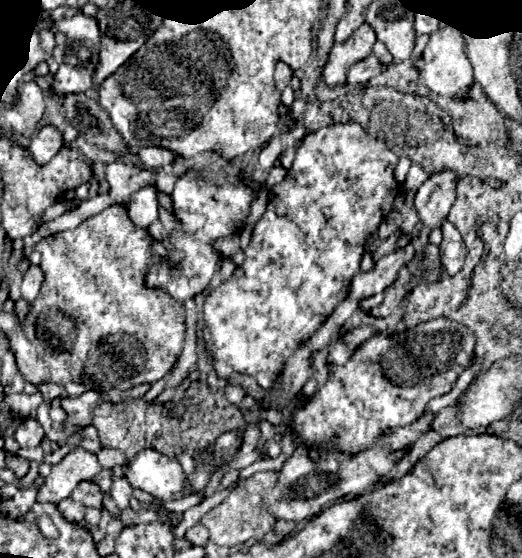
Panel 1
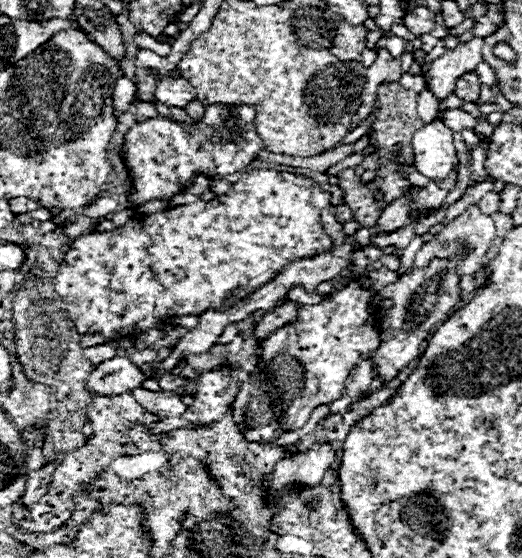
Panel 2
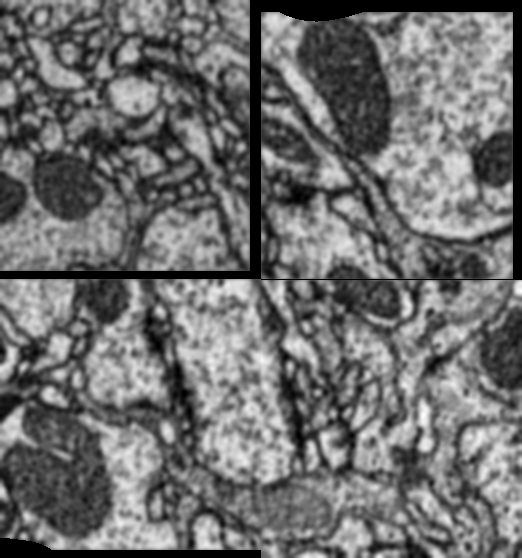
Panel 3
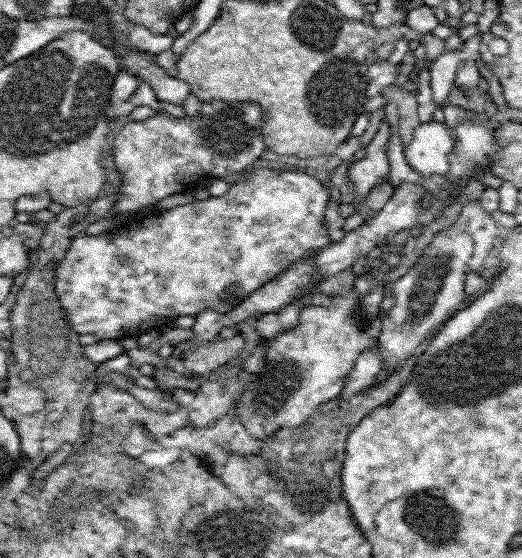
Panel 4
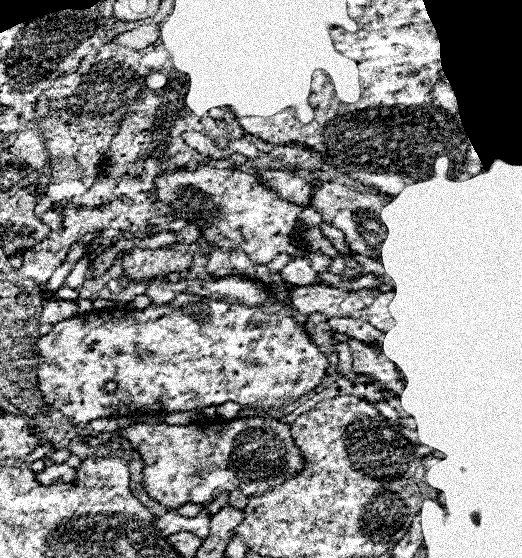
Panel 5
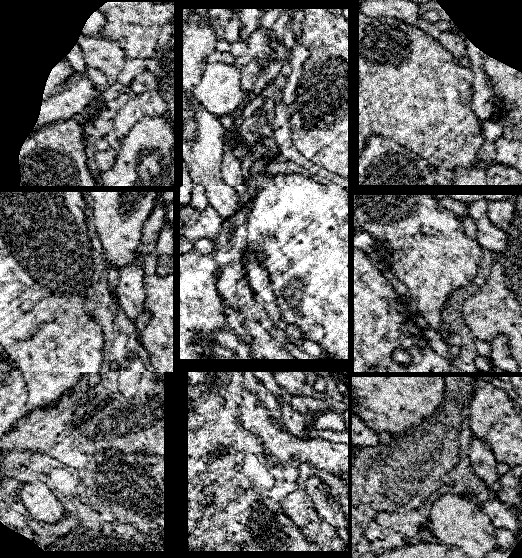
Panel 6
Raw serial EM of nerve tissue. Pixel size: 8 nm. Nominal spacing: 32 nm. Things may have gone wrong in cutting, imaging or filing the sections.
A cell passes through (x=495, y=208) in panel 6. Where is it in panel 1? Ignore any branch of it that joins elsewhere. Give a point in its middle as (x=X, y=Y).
(x=156, y=158)

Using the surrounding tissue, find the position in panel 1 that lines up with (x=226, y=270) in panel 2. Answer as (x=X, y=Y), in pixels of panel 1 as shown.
(x=309, y=288)

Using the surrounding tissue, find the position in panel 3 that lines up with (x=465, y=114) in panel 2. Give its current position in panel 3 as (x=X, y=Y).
(x=102, y=59)

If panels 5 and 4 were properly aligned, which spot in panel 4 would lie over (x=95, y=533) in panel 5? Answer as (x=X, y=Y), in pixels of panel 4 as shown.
(x=45, y=132)

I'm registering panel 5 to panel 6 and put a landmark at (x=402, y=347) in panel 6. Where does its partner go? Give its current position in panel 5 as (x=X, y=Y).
(x=116, y=393)

